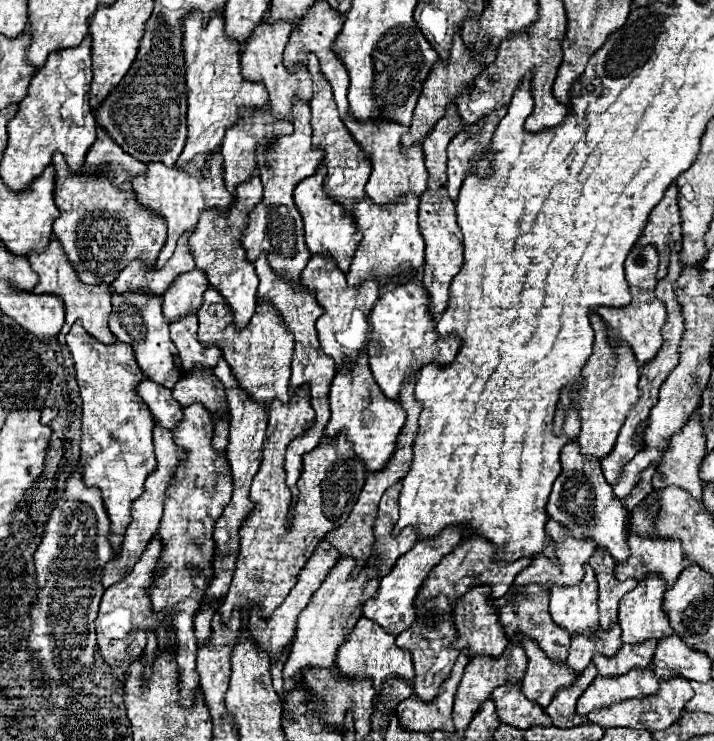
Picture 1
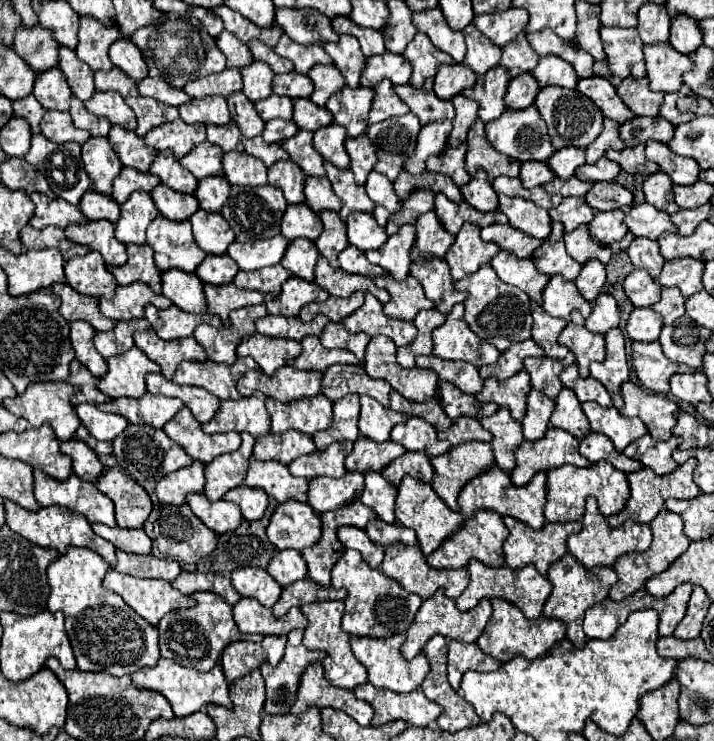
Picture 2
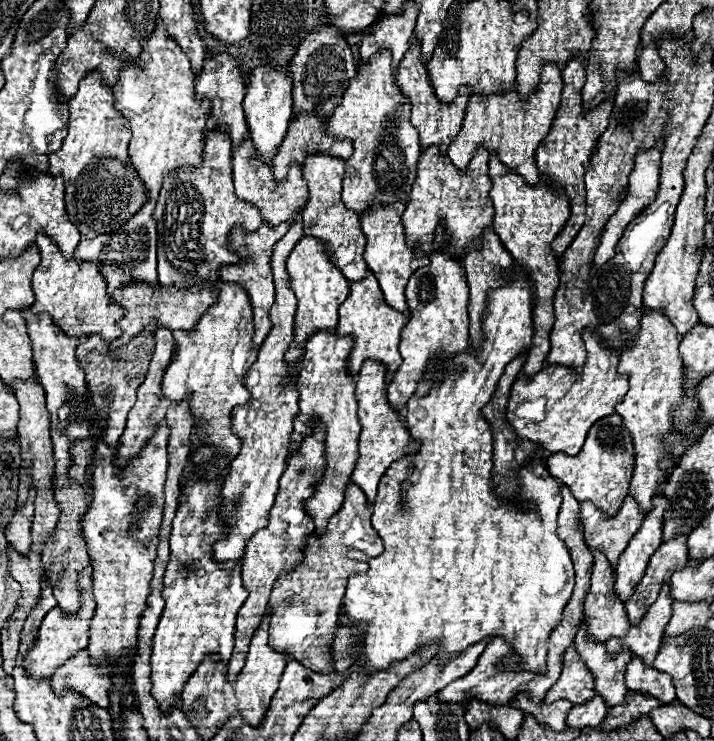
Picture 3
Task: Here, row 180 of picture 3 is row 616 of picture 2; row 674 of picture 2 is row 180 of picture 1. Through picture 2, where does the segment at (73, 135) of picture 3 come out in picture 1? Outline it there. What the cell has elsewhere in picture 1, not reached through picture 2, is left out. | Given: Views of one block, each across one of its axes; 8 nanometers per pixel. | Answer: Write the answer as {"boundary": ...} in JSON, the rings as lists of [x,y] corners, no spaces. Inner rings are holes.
{"boundary":[[[98,128],[98,138],[92,144],[92,148],[88,150],[84,166],[86,166],[86,170],[96,170],[96,168],[108,170],[108,174],[112,176],[116,186],[122,184],[124,180],[132,180],[134,176],[138,176],[140,172],[146,170],[146,166],[142,162],[134,160],[118,144],[114,144],[112,138],[102,128]]]}

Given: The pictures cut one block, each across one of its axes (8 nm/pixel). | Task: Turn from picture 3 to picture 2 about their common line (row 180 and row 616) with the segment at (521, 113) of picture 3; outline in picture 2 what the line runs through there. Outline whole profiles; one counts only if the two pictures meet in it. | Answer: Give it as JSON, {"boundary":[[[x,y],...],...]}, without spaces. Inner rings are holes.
{"boundary":[[[478,560],[468,562],[468,572],[470,572],[470,584],[466,586],[466,590],[462,592],[462,596],[456,598],[456,606],[460,610],[470,610],[474,608],[482,598],[504,598],[512,604],[516,604],[526,618],[534,620],[542,614],[544,602],[548,600],[550,592],[552,592],[552,584],[546,580],[546,576],[538,574],[536,568],[532,564],[524,566],[524,568],[508,568],[508,566],[500,566],[500,568],[490,568],[484,566]]]}

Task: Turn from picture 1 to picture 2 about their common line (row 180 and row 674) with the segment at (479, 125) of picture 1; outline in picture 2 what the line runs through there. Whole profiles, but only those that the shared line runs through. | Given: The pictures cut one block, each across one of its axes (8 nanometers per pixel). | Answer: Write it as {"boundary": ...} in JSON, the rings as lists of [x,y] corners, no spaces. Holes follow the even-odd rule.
{"boundary":[[[452,640],[448,644],[448,680],[456,692],[460,692],[460,678],[466,670],[494,672],[498,668],[500,668],[500,662],[484,654],[476,642],[464,644],[464,642]]]}

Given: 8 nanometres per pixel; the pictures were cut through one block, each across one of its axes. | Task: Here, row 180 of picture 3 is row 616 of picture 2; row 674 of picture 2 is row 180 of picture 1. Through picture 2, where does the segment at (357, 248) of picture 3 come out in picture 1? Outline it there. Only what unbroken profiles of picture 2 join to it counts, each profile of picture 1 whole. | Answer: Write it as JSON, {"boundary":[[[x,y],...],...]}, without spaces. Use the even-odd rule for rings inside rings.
{"boundary":[[[308,56],[308,70],[312,72],[312,80],[314,80],[314,96],[310,100],[310,108],[312,108],[312,146],[324,150],[324,162],[328,168],[328,176],[324,180],[324,188],[328,192],[328,196],[332,196],[336,202],[340,202],[344,208],[348,208],[348,212],[354,210],[354,204],[358,200],[362,200],[366,196],[364,186],[370,178],[372,172],[372,163],[364,150],[356,144],[356,140],[352,138],[352,134],[348,132],[348,128],[342,124],[340,114],[336,110],[336,102],[332,96],[332,86],[328,84],[328,80],[324,80],[324,74],[320,72],[320,62],[316,60],[316,56]]]}

